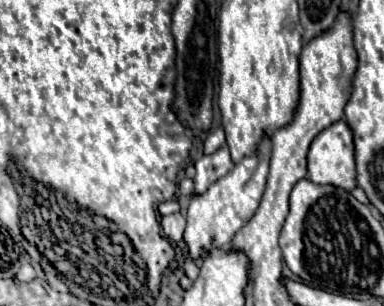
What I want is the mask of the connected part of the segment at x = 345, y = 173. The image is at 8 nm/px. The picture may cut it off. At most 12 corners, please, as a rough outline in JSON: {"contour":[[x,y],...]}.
{"contour":[[345,120],[311,142],[307,178],[347,192],[357,186]]}

